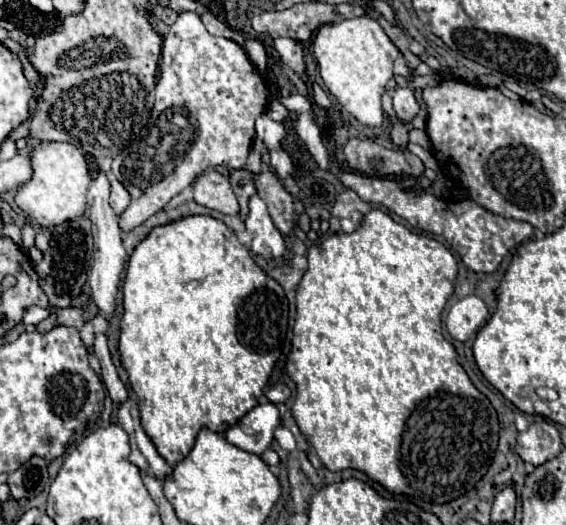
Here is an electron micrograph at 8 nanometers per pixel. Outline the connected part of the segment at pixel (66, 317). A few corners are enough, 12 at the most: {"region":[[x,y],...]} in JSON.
{"region":[[81,308],[57,310],[59,324],[81,328],[83,310]]}

